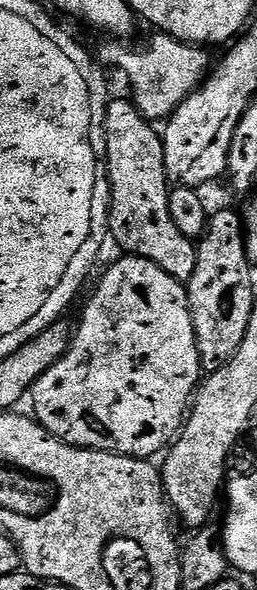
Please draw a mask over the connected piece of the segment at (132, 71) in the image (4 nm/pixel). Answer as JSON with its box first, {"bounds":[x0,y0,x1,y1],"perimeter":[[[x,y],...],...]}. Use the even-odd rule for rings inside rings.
{"bounds":[96,33,212,121],"perimeter":[[[154,33],[146,47],[129,47],[126,41],[112,42],[116,43],[106,43],[96,51],[97,62],[126,74],[134,104],[143,117],[151,121],[169,119],[170,114],[202,85],[212,67],[212,58],[206,52],[209,50],[193,43],[181,43],[170,35]]]}

